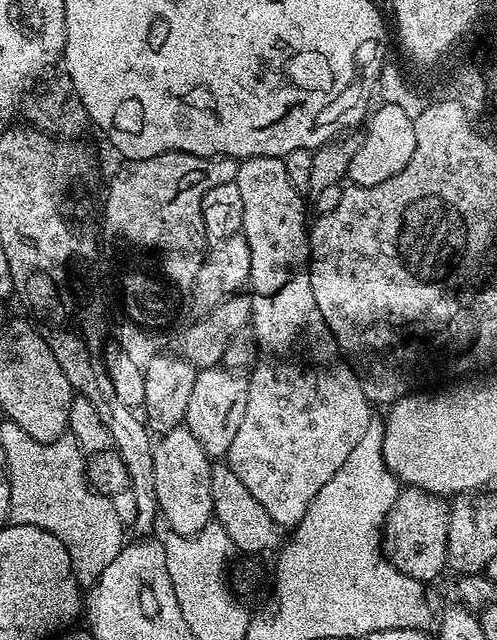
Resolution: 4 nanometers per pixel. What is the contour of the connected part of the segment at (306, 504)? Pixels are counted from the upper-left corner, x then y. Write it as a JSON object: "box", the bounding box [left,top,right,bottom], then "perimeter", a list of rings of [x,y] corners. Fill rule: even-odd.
{"box":[226,157,374,529],"perimeter":[[[254,157],[243,160],[236,168],[234,181],[238,185],[238,189],[242,189],[242,233],[246,237],[246,245],[250,245],[250,296],[252,298],[250,329],[256,337],[258,358],[255,367],[251,368],[250,374],[247,376],[246,413],[242,416],[242,425],[234,437],[234,442],[230,445],[226,462],[228,468],[242,480],[242,485],[246,485],[246,489],[250,489],[250,494],[257,499],[258,505],[262,505],[262,509],[266,509],[266,513],[270,513],[277,528],[295,529],[302,521],[302,517],[306,517],[306,509],[310,509],[310,501],[314,501],[318,489],[322,489],[322,485],[326,485],[326,481],[330,481],[330,477],[334,477],[334,473],[338,473],[338,469],[342,469],[342,461],[346,461],[346,457],[350,457],[354,445],[358,445],[358,441],[362,441],[362,433],[366,433],[366,429],[374,421],[373,408],[369,404],[366,393],[362,393],[359,374],[340,354],[340,349],[336,346],[334,337],[322,317],[322,309],[318,309],[318,301],[314,301],[314,289],[310,289],[310,269],[308,268],[310,218],[308,219],[308,211],[304,208],[305,196],[298,189],[294,189],[294,185],[290,185],[290,176],[286,174],[283,158]]]}

